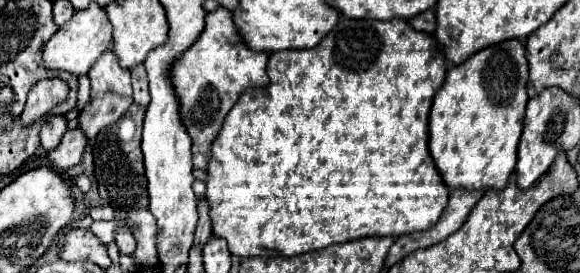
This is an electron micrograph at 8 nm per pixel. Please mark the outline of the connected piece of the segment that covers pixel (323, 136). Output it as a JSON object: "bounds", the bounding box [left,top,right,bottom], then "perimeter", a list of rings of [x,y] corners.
{"bounds":[206,17,450,257],"perimeter":[[[342,17],[336,29],[332,29],[316,47],[312,49],[292,49],[276,51],[268,59],[268,89],[250,88],[241,96],[240,101],[232,107],[224,121],[224,129],[212,143],[212,161],[208,165],[206,181],[206,199],[212,207],[212,233],[228,241],[230,253],[240,257],[274,257],[274,255],[302,255],[316,251],[328,245],[346,243],[362,237],[400,237],[414,231],[430,229],[448,205],[450,189],[444,183],[440,171],[434,165],[434,159],[428,151],[428,115],[434,93],[446,79],[446,61],[442,57],[440,45],[428,33],[416,33],[410,29],[406,19],[348,19]]]}

